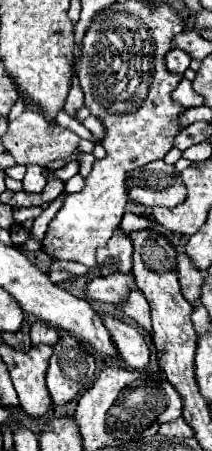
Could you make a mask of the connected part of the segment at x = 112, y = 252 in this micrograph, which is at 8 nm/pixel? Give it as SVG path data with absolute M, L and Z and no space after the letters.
M116 228L108 244L96 250L96 260L102 276L114 272L124 272L124 274L132 272L132 252L134 252L132 240L128 238L128 234Z

